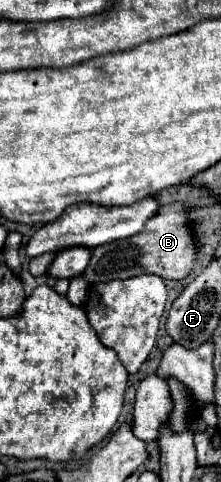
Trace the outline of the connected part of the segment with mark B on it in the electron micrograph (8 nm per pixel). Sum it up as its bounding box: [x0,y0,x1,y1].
[82,204,198,284]

